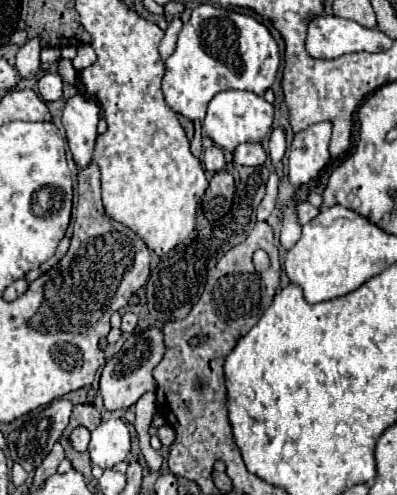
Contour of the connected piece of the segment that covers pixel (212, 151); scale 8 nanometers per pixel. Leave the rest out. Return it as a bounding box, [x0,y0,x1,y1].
[203,147,225,173]

